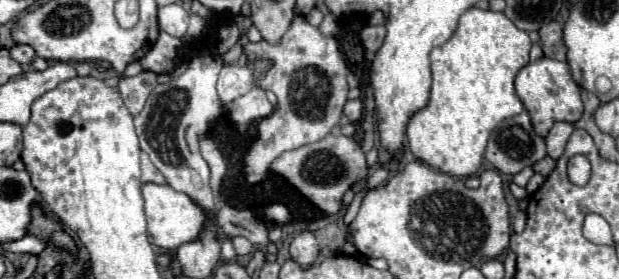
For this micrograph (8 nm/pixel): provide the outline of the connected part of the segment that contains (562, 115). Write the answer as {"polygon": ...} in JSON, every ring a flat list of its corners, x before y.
{"polygon":[[539,58,535,62,529,62,525,68,519,70,515,78,515,92,525,104,525,108,531,114,535,132,539,136,547,136,549,128,559,122,577,122,583,114,583,102,579,98,579,86,573,82,569,66,565,62,557,62,551,58]]}

